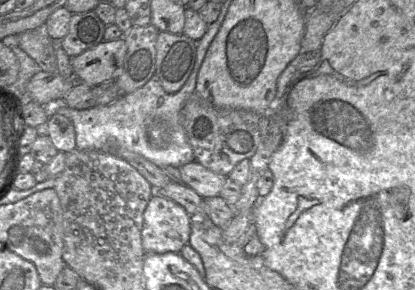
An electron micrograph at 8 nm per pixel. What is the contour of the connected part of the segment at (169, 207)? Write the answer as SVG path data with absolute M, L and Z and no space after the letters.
M154 190L154 195L150 198L144 212L142 245L145 254L180 253L182 248L189 243L191 226L192 217L181 205Z

